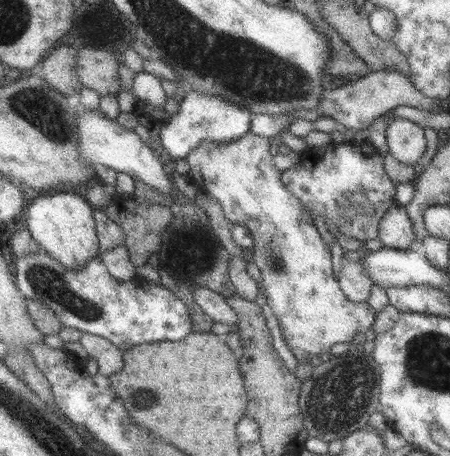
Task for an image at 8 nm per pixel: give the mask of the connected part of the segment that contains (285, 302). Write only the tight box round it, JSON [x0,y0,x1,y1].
[188,131,375,363]

